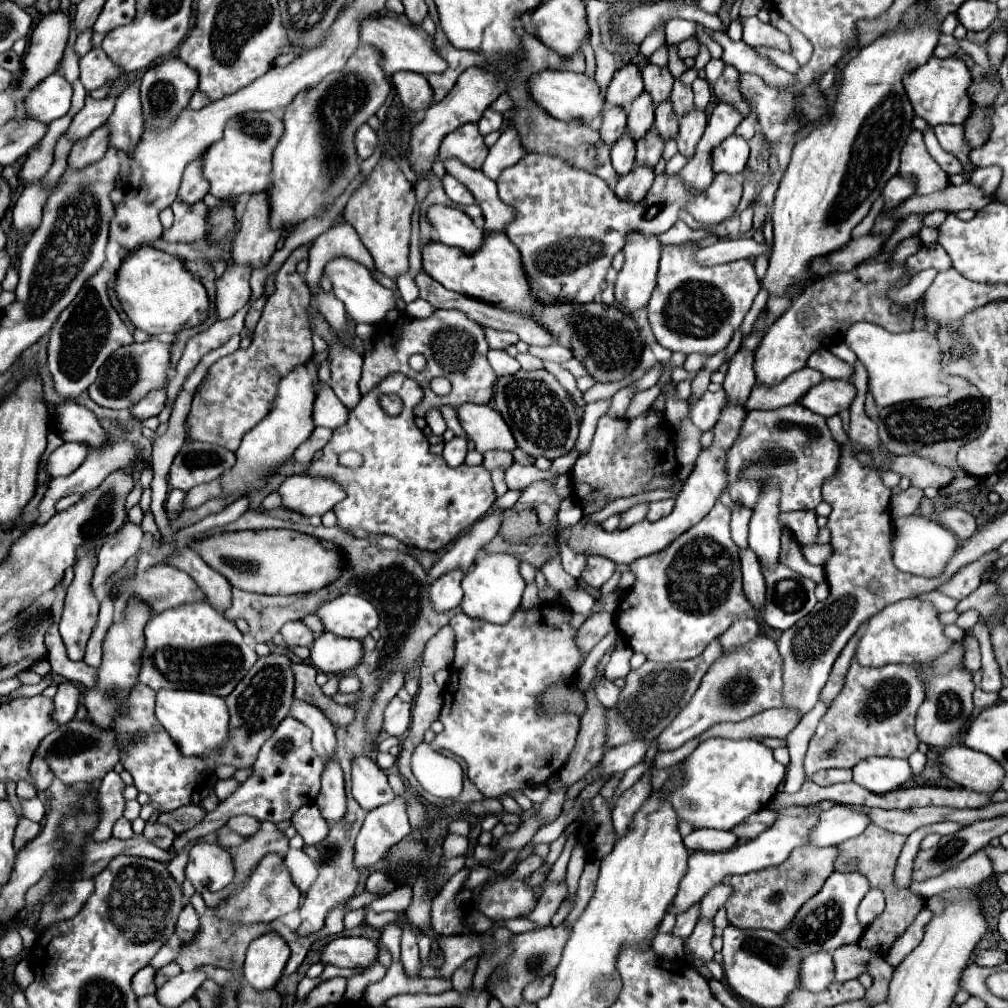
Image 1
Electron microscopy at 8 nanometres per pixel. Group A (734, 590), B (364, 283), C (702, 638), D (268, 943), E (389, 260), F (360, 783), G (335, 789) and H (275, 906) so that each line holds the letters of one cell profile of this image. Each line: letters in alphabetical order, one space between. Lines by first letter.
A C
B
D
E
F
G
H

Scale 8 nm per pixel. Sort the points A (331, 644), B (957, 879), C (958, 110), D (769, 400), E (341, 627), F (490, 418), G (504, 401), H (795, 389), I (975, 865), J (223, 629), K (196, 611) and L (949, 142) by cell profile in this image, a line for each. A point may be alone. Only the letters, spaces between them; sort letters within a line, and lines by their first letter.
A
B I
C
D H
E
F
G
J K
L

